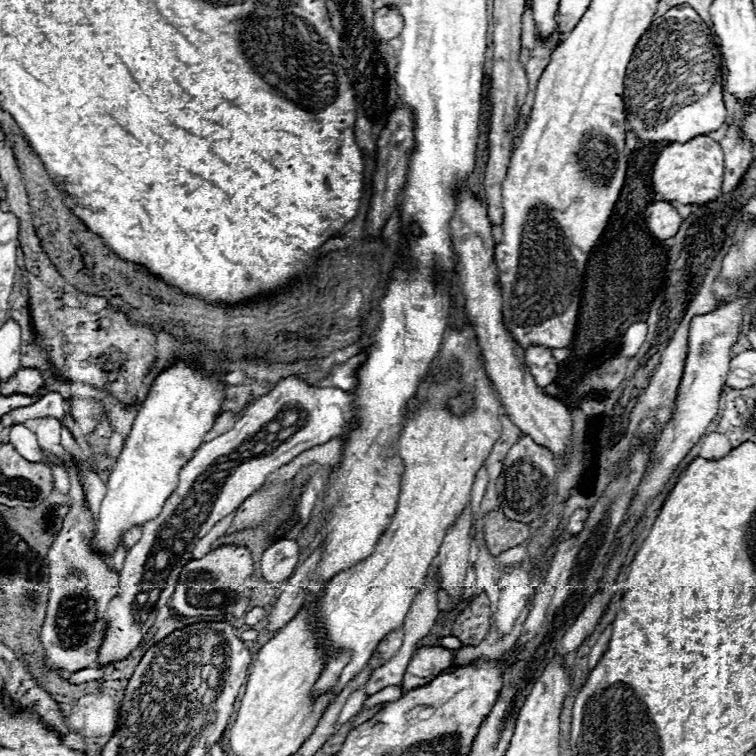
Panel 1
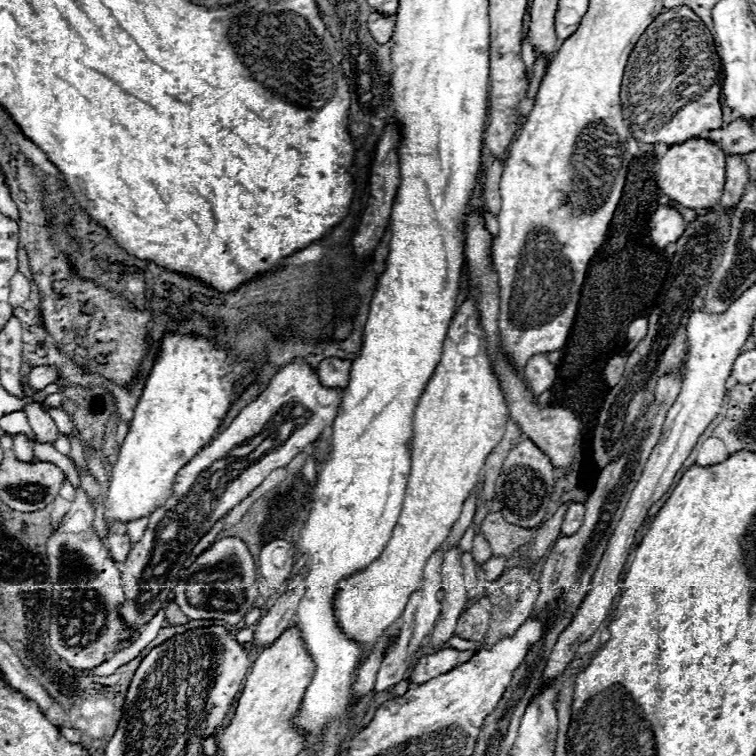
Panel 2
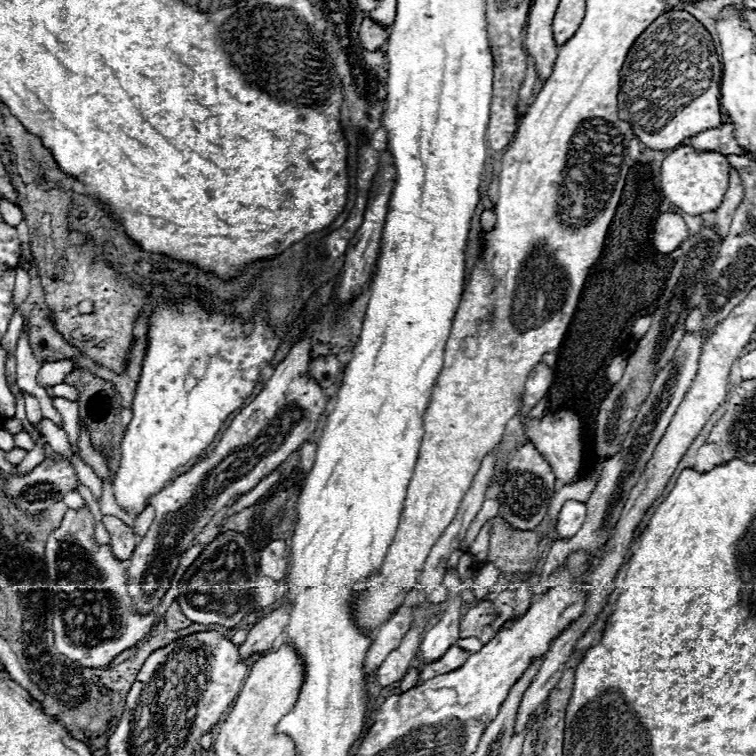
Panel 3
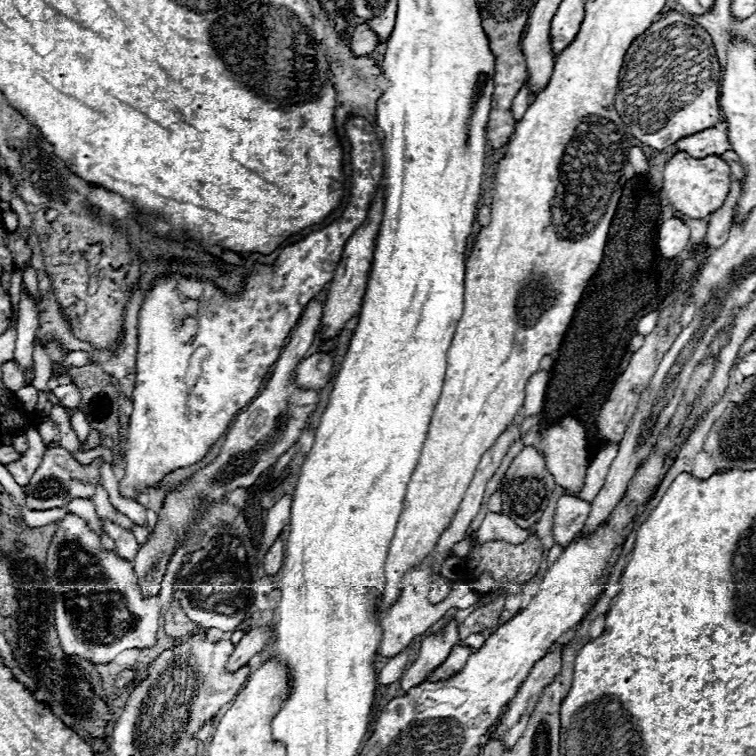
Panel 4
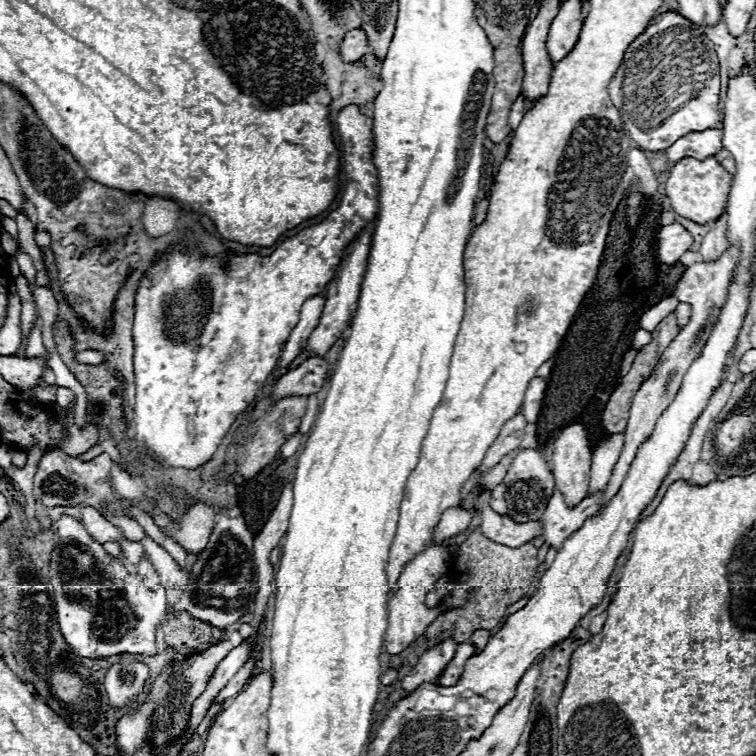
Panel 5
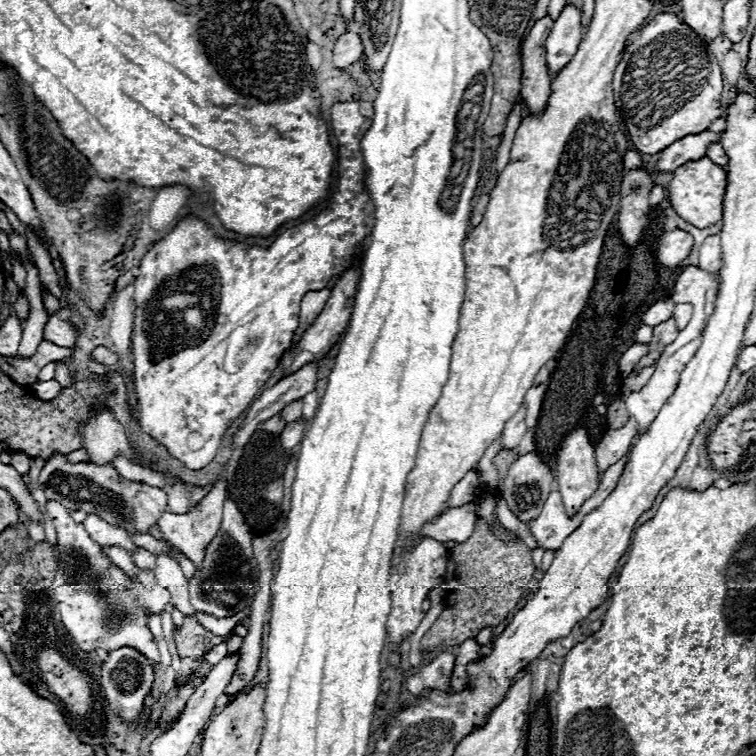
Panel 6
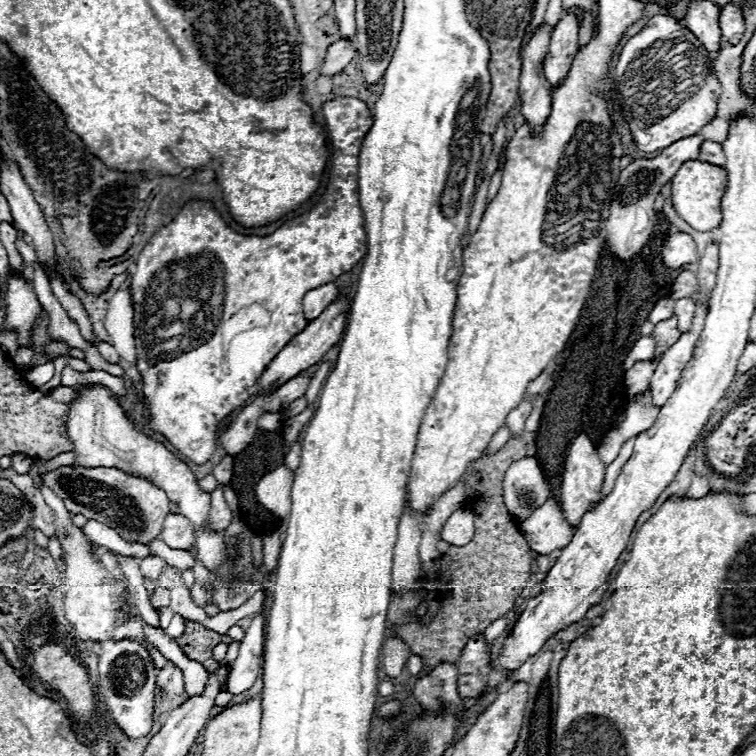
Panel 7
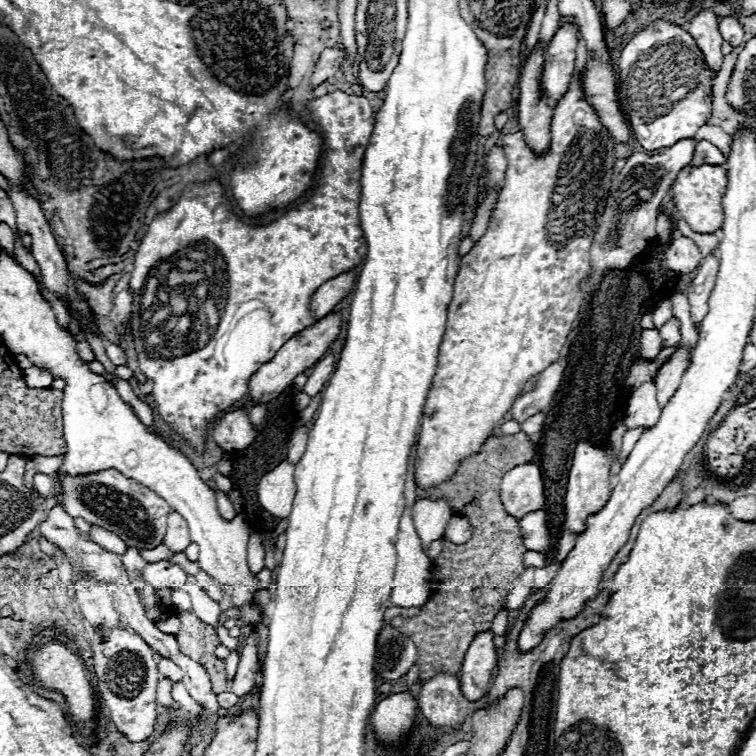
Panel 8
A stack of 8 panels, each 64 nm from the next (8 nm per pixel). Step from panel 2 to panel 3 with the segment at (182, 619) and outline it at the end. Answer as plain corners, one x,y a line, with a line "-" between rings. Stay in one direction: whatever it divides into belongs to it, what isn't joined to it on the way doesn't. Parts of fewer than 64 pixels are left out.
174,600
174,602
170,604
170,608
166,610
166,616
164,616
164,618
166,618
166,626
168,626
170,630
174,630
174,632
190,626
190,620
182,614
182,610
180,610
180,606
178,606
176,600

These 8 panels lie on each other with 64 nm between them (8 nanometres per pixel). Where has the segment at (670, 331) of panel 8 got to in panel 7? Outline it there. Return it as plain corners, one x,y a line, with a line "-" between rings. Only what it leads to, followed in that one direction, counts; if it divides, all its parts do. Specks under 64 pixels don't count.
672,316
670,320
656,324
654,336
656,336
656,358
658,358
662,352
666,352
680,338
680,332
676,328
676,318

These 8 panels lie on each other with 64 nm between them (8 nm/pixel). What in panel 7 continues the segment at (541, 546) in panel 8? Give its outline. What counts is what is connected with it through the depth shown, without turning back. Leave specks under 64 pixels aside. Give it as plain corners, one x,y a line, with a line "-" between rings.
548,498
544,506
520,522
520,528
530,550
538,554
550,554
552,550
566,546
574,534
574,528
564,520
562,508
554,498

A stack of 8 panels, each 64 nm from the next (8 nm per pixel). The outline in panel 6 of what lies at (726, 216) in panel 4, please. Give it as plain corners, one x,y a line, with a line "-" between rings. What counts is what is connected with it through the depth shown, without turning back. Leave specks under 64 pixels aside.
714,234
714,236
708,236
700,248
700,268
710,272
710,274
716,274
718,268
720,268
720,234

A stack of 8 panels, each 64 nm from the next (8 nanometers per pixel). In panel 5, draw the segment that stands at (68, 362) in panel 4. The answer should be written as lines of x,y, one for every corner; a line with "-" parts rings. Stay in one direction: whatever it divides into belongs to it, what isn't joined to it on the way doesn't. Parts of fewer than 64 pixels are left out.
98,350
78,352
78,354
76,354
76,358
78,358
80,362
84,362
84,364
94,364
94,366
98,366
98,364
104,364
104,362
106,362
106,354
104,354
104,352
98,352

